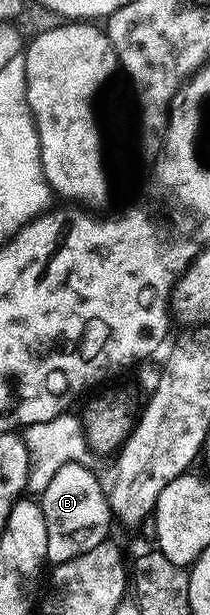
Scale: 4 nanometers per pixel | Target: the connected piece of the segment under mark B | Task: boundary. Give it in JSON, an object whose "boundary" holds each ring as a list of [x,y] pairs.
{"boundary":[[[74,461],[65,463],[53,479],[49,479],[49,487],[38,498],[38,505],[45,515],[45,531],[47,532],[47,561],[58,563],[68,561],[77,555],[97,547],[108,540],[113,524],[110,503],[107,502],[104,482],[101,483],[87,470],[86,464]]]}

